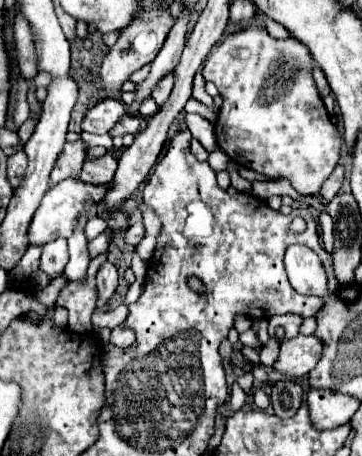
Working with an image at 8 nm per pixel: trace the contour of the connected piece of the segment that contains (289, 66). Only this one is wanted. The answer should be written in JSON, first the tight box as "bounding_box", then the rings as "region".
{"bounding_box":[202,25,342,195],"region":[[[252,25],[220,41],[210,51],[202,67],[204,79],[212,81],[224,99],[216,119],[218,147],[240,167],[252,169],[268,177],[288,179],[292,187],[302,195],[318,195],[322,183],[334,171],[342,147],[342,137],[336,125],[330,121],[328,111],[310,75],[312,65],[314,59],[306,45],[292,37],[286,41],[274,39],[266,33],[266,29]]]}

